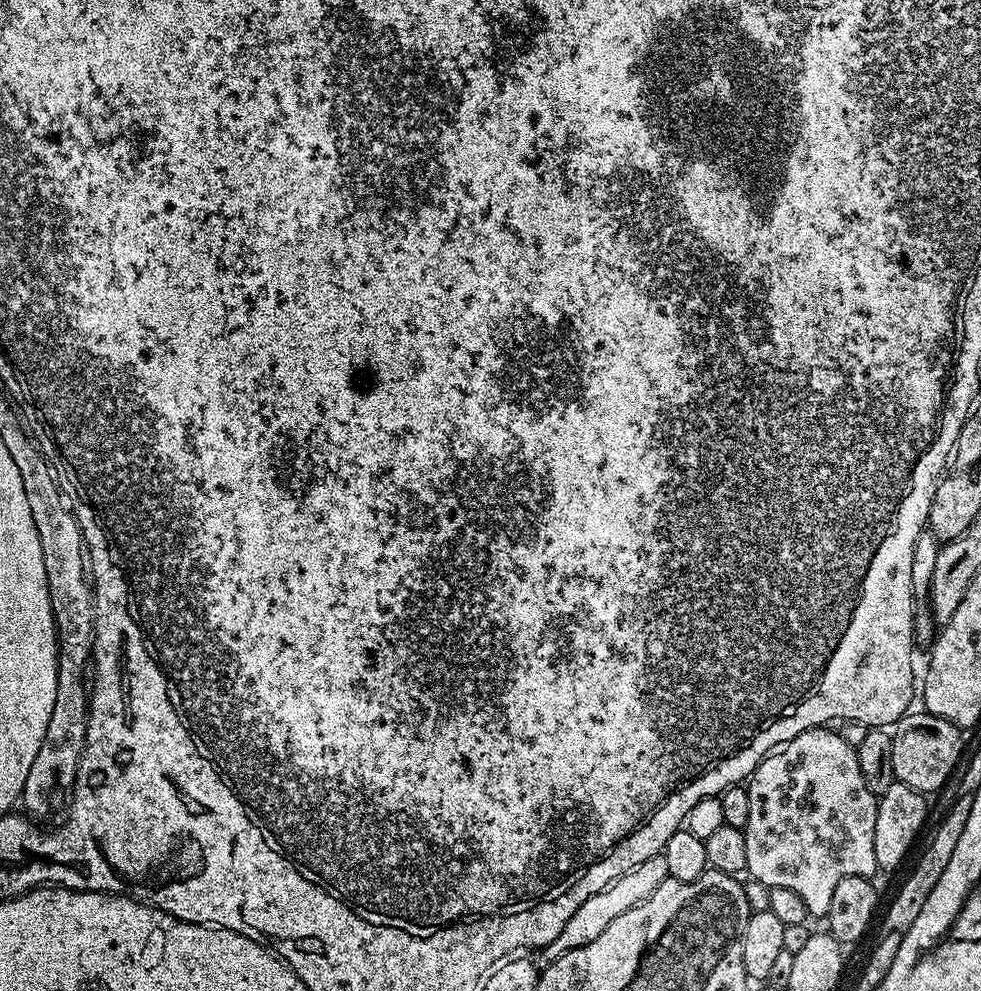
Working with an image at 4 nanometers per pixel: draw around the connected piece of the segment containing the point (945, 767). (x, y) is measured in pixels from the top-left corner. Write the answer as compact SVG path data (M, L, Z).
M923 710L909 711L891 729L890 762L893 777L921 794L936 792L952 776L960 760L961 729L946 718L938 718Z

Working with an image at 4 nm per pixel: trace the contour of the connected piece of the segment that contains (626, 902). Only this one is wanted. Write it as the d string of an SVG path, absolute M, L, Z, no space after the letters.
M661 854L651 856L646 862L634 866L634 870L617 878L614 883L603 888L598 894L590 894L590 898L586 898L586 902L582 902L582 906L578 906L578 910L574 910L570 922L566 922L566 926L562 926L558 938L554 938L554 942L539 949L539 963L541 965L553 964L562 954L566 954L570 950L578 950L578 946L586 946L586 942L594 942L594 938L598 938L598 934L602 934L602 930L606 930L606 926L610 926L610 922L614 922L614 918L618 918L618 914L626 914L626 910L646 902L646 898L650 898L650 894L654 894L654 890L658 890L658 886L662 886L662 882L666 879L669 879L666 858Z

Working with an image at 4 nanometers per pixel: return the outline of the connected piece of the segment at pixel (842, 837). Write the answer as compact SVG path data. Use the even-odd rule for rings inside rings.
M821 726L818 728L807 728L802 734L798 734L792 740L789 740L787 744L771 751L763 760L760 761L760 765L755 768L752 775L748 777L746 781L746 787L748 790L748 797L750 798L750 818L746 821L746 826L743 829L746 840L746 872L751 879L762 882L767 888L781 888L782 890L794 890L794 894L798 894L800 901L804 903L804 908L808 912L809 917L820 918L827 917L830 910L830 898L834 898L834 889L838 886L838 882L842 882L842 878L854 878L855 876L866 876L869 878L877 875L878 869L876 867L876 859L874 858L874 822L876 821L876 801L877 797L866 786L866 778L862 778L862 766L858 766L858 754L856 753L853 741L848 741L846 737L839 736L836 732L831 732L833 729L828 726Z

